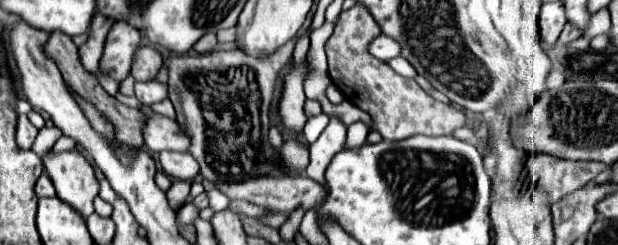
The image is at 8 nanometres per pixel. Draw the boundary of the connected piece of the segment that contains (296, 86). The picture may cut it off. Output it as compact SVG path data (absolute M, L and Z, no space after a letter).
M307 62L301 68L291 68L289 76L285 78L285 90L279 102L279 116L281 124L287 130L301 130L308 120L303 109L306 100L303 94L305 74L307 74Z

